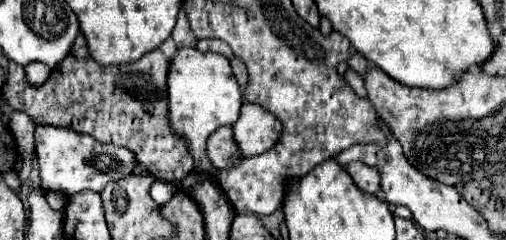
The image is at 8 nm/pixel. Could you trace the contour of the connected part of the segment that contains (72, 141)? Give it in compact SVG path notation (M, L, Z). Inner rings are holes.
M36 127L36 159L44 191L60 191L64 195L76 195L88 189L102 191L106 183L118 181L132 173L132 169L136 167L136 161L132 157L134 155L124 147L102 145L90 135L80 135L68 127Z

